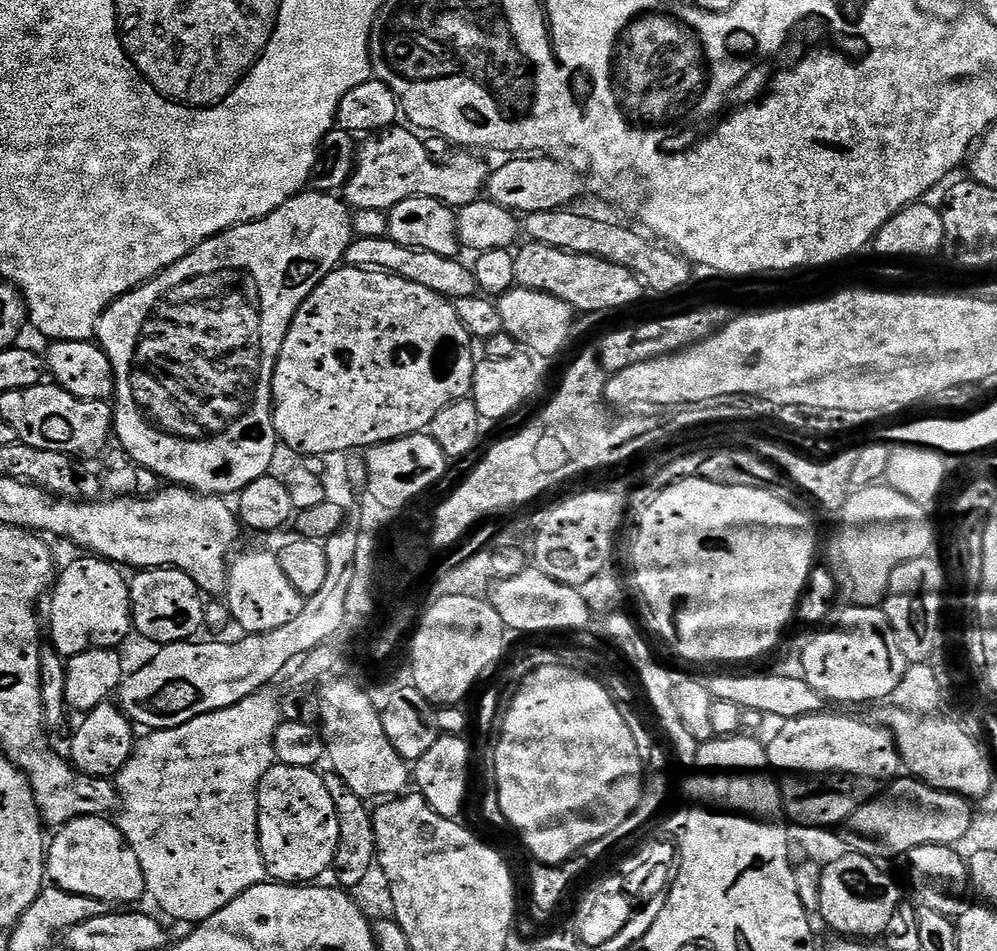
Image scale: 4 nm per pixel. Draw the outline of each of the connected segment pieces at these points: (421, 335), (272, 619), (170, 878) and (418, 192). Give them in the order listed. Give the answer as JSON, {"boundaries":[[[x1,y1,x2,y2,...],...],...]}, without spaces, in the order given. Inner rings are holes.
{"boundaries":[[[341,266,309,294,306,302,302,302,282,342,272,379,272,417,279,443,283,447,285,444,292,452,301,452,304,456,328,456,331,452,352,454,357,451,355,448,367,450,376,444,423,433,430,426,434,414,438,414,438,410,442,410,453,400,465,399,471,393,474,370,478,363,477,357,472,357,472,347,472,335,468,333,466,326,462,326,462,318,458,318,456,305,447,296,434,294,434,290,426,290,426,286,418,286,418,282,393,276,391,272]],[[244,552,237,555,228,566,226,603,229,617,244,634,278,630,301,613,305,597,290,586,290,578,282,574,280,557,272,552]],[[261,690,253,696,248,696,242,698,240,702,234,705,226,706,225,709,216,709,213,712,201,712,199,714,193,715,191,718,185,719,183,722,176,722,172,724,169,728,157,728,155,730,149,731,146,736,142,737,140,740,135,741,132,755,129,756,128,761,126,761,123,766,121,766,119,772,116,773,114,777,114,783,116,783,116,792,120,795,120,820,118,819,118,827,121,834,126,838,126,842,130,846,130,850,134,850,134,854,138,858,138,866,142,866,142,874,144,875,144,891,150,897,152,895,152,900,165,912,168,916,173,916,176,920,185,920,188,926,195,926,200,923,201,920,210,918,215,912,220,910,222,906,229,904,231,900,234,899,238,894,245,892,250,886,255,884,265,883,269,879,268,868,264,864,264,859,262,858,262,850,260,849,260,843,258,842,258,812,256,810,256,787,260,784,260,779,263,778,266,770,270,770,273,764,277,763,276,751,274,750,274,734,276,733,276,727,280,724,282,719,282,704,278,699,275,700,272,696,267,696,268,692]],[[393,126,379,133,379,135,369,135,365,139,368,141,359,145,356,165,352,167,352,176,342,189,343,199,353,209,361,208,362,210,388,212,395,204,411,196,429,196,453,206,472,204,475,200,481,199,490,175,490,164,484,160,479,160,476,157,479,155,472,150,456,150,456,153,445,164,435,164,431,154,424,149,423,142,416,137,419,135,407,127,404,127,405,129,400,127]]]}

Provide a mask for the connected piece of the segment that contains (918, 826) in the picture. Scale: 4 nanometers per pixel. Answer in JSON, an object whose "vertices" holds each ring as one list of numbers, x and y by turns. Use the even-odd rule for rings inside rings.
{"vertices":[[897,778,885,787,879,796,854,810,852,817,846,822,846,829,856,839,856,844,861,853,873,858,880,856,904,856,907,857,918,846,930,846,931,844,959,845,959,840,967,841,974,823,974,804,967,796,960,796,957,792,947,792,942,788,936,788,933,784,926,784,923,780,915,778]]}

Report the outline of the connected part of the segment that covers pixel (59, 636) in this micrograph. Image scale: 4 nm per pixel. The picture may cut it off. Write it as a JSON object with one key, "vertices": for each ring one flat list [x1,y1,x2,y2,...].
{"vertices":[[84,554,81,560,72,560,68,565,65,566,64,569,59,569,58,575,55,577,54,583,50,588,50,596,52,592,52,601,48,604,48,630,46,626,46,632,52,635,52,640,50,640,51,647,55,648,57,652,60,653,61,656,67,658,69,656,77,656,78,654,82,654,86,650,90,650,91,648,110,648,116,650,120,643,123,642,123,639,126,638,127,635,130,635,132,631,134,631,132,626,132,603,130,602,130,594,128,593,128,585,129,581,124,580,124,576,119,567,113,564,111,560,103,559,95,554]]}

